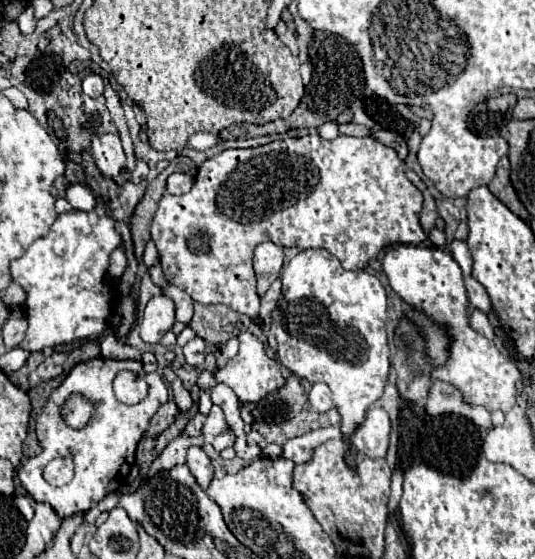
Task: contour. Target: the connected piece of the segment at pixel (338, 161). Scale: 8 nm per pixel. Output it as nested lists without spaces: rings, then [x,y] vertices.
[[[310,133],[304,137],[274,139],[268,145],[250,149],[224,149],[216,157],[206,159],[198,167],[194,187],[186,195],[164,195],[160,199],[150,231],[168,283],[180,287],[198,303],[224,303],[256,319],[260,311],[252,269],[256,245],[272,241],[298,249],[322,247],[338,257],[344,269],[358,271],[388,245],[420,245],[426,239],[420,225],[422,201],[420,189],[408,181],[404,163],[392,147],[386,147],[374,137],[340,135],[328,141],[318,133]]]

